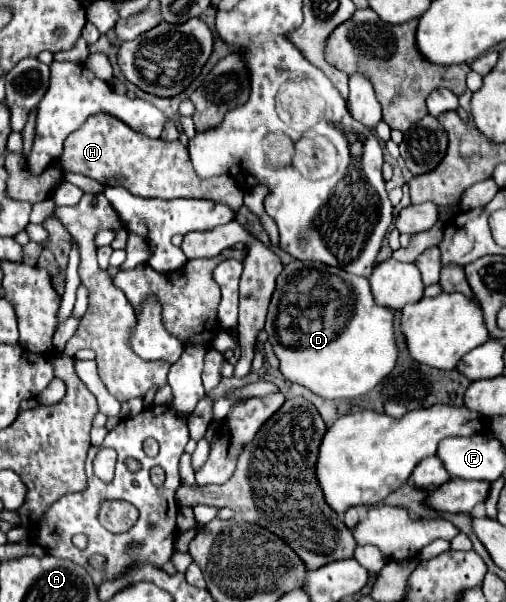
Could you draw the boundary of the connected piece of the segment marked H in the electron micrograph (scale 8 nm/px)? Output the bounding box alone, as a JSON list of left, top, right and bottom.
[60,115,242,211]

